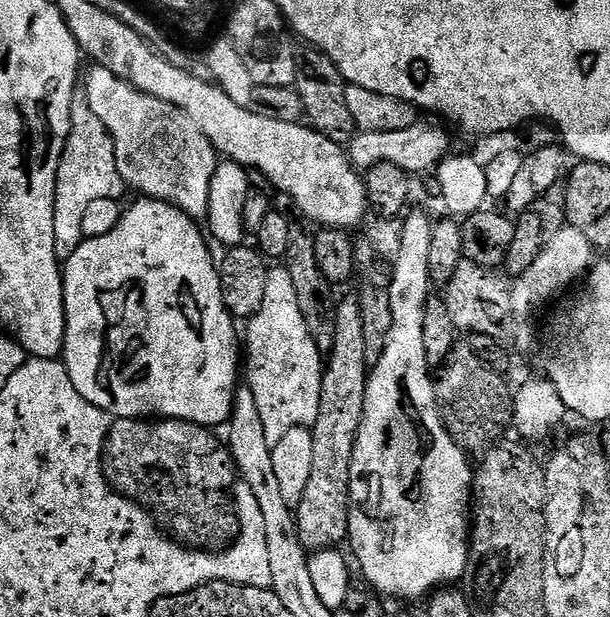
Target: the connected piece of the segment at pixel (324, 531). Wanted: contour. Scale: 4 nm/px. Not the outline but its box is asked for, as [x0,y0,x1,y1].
[295,300,370,551]

